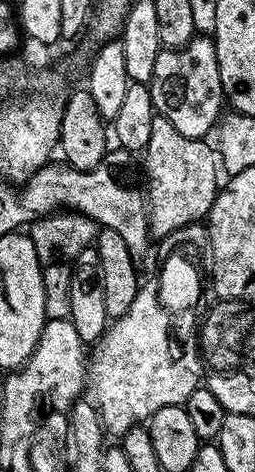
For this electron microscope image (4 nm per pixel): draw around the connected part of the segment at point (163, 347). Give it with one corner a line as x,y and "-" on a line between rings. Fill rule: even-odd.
150,276
139,285
132,308
128,308
124,316
113,319
93,347
86,364
84,390
89,402
98,409
102,429
107,435
123,436
132,427
149,421
153,414
160,412
160,408
185,405
188,396
199,389
204,378
204,358
199,343
180,342
179,336
173,334
173,321
173,315
159,302
158,278

